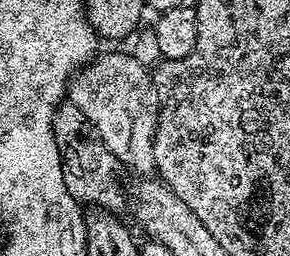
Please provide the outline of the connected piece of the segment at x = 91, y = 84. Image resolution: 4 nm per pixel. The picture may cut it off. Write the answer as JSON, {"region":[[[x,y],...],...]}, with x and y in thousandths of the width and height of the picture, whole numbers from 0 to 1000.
{"region":[[[334,207],[303,254],[248,293],[248,316],[234,324],[228,383],[255,406],[255,422],[279,430],[283,453],[297,453],[310,484],[324,484],[338,531],[352,531],[352,563],[366,563],[366,578],[393,594],[417,652],[441,660],[445,648],[448,660],[472,664],[483,688],[510,688],[534,668],[531,531],[552,473],[552,395],[524,324],[514,262],[497,262],[476,230],[452,227],[441,211]]]}

